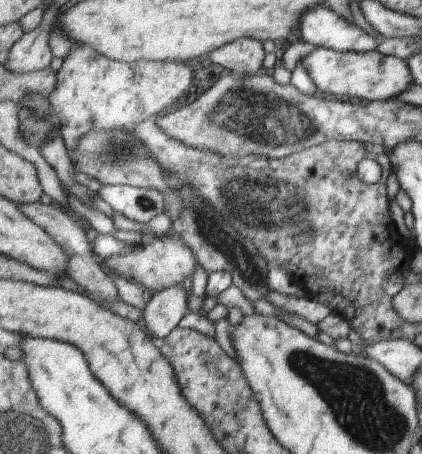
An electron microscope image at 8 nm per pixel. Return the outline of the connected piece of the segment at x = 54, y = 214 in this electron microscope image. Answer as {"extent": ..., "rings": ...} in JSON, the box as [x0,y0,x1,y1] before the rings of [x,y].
{"extent":[19,201,120,303],"rings":[[[34,201],[28,204],[22,203],[19,207],[36,224],[46,229],[46,232],[49,232],[49,235],[65,249],[67,254],[72,256],[70,265],[67,266],[66,274],[79,284],[84,294],[99,303],[110,303],[111,301],[117,303],[120,301],[120,294],[118,294],[118,288],[116,288],[114,280],[104,273],[102,266],[98,265],[96,258],[92,256],[93,244],[88,240],[88,236],[86,236],[86,232],[84,232],[80,224],[72,220],[66,212],[62,212],[54,204],[42,204],[42,202]]]}

